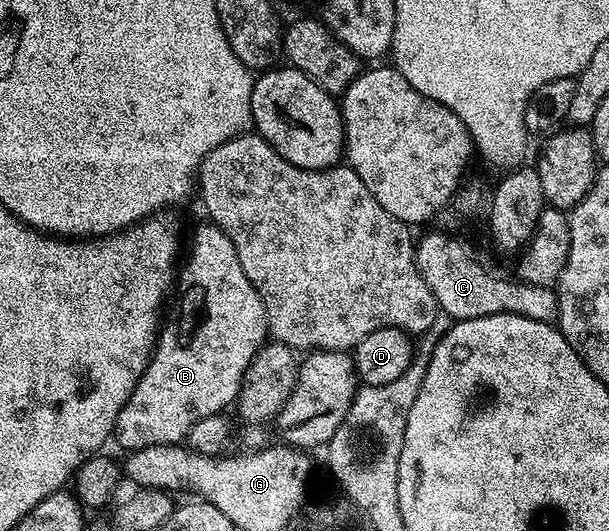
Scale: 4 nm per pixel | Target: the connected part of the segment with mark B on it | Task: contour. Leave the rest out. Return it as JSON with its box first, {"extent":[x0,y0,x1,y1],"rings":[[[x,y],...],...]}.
{"extent":[114,223,269,450],"rings":[[[203,223],[197,226],[192,236],[192,245],[186,248],[188,261],[185,264],[183,261],[178,276],[180,301],[176,304],[176,317],[159,329],[150,362],[138,386],[134,386],[126,406],[122,406],[118,414],[114,440],[124,450],[187,441],[190,430],[194,430],[202,418],[219,416],[227,404],[228,407],[235,405],[246,370],[269,339],[266,306],[258,290],[254,290],[250,278],[246,278],[246,270],[242,270],[242,262],[238,262],[238,250],[234,250],[234,242],[230,242],[228,235],[218,225]]]}

